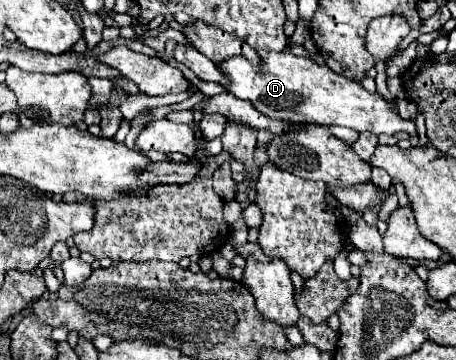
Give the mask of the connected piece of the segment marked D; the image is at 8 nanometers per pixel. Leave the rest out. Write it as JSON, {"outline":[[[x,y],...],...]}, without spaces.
{"outline":[[[259,51],[263,65],[261,67],[253,67],[247,59],[243,57],[233,57],[225,63],[219,65],[219,69],[229,77],[231,85],[227,91],[231,91],[237,97],[247,97],[261,113],[269,113],[271,117],[277,119],[291,119],[291,113],[307,113],[307,117],[315,117],[317,125],[339,125],[339,127],[349,127],[355,129],[357,133],[373,133],[373,135],[395,135],[395,133],[409,133],[409,135],[417,135],[417,127],[413,119],[403,119],[399,115],[399,111],[393,109],[393,103],[387,101],[383,95],[379,93],[369,93],[367,89],[361,87],[361,83],[339,77],[339,73],[331,73],[331,69],[327,69],[327,65],[317,65],[311,59],[305,57],[295,57],[293,53],[273,53],[273,51]]]}

